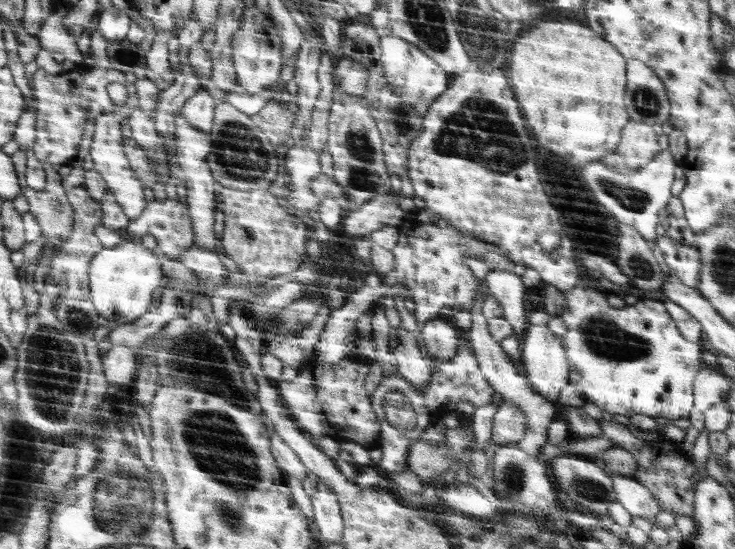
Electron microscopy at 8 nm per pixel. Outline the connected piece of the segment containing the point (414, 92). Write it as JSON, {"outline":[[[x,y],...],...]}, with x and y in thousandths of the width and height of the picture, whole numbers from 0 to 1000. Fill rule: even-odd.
{"outline":[[[520,58],[517,95],[524,140],[540,173],[555,189],[585,193],[593,179],[601,175],[601,168],[607,168],[607,160],[611,160],[615,140],[580,95],[570,91],[563,78],[554,77],[552,71],[536,62],[527,64]]]}

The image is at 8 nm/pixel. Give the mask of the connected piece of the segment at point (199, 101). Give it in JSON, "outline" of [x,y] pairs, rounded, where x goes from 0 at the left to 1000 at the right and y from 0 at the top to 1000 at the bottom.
{"outline":[[[273,155],[269,171],[256,182],[249,197],[249,206],[257,222],[280,244],[288,244],[291,237],[291,208],[294,208],[295,189],[299,188],[286,168],[284,160]]]}

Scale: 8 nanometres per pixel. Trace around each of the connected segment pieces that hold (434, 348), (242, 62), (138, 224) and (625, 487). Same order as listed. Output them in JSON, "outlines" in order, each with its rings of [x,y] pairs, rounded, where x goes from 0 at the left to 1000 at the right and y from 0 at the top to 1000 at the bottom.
{"outlines":[[[[597,579],[581,583],[573,597],[582,647],[600,658],[612,656],[622,639],[624,621],[620,596]]],[[[347,5],[335,15],[329,29],[329,51],[321,58],[318,69],[316,107],[327,160],[337,171],[351,171],[356,164],[365,164],[378,146],[385,118],[381,67],[370,35],[358,27]]],[[[210,364],[195,393],[180,401],[173,417],[185,434],[207,426],[229,470],[239,475],[265,446],[267,428],[257,372],[252,366]]],[[[834,863],[831,872],[837,911],[860,940],[871,940],[893,954],[893,938],[901,929],[895,911],[887,903],[886,893],[873,885],[860,867]]]]}

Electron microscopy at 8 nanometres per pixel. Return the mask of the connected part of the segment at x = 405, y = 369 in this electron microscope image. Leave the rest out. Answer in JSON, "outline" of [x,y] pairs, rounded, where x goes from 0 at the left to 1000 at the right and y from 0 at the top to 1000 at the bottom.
{"outline":[[[543,592],[541,597],[535,597],[533,617],[535,643],[541,659],[540,676],[558,703],[566,705],[566,710],[577,710],[585,699],[586,668],[580,659],[578,645],[571,639],[566,614]]]}

